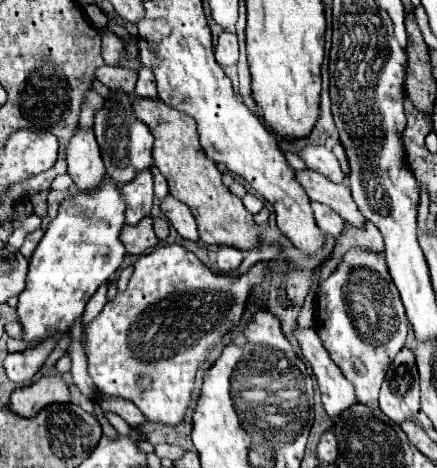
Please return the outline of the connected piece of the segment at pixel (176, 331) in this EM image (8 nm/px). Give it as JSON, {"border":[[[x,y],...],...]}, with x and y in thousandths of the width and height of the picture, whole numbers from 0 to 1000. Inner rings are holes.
{"border":[[[380,521],[316,551],[293,615],[265,628],[197,705],[192,752],[224,838],[302,855],[339,897],[416,902],[453,782],[471,769],[481,744],[545,692],[572,615],[600,598],[613,573],[654,577],[654,560],[590,560],[563,585],[540,590],[485,581],[407,521]],[[320,799],[348,803],[343,829],[320,833],[311,821]]]}

